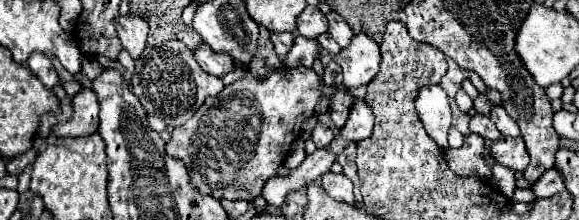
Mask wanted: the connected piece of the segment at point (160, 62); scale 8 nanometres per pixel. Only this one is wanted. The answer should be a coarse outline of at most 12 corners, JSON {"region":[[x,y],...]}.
{"region":[[179,40],[147,46],[131,86],[145,112],[185,124],[221,78]]}

